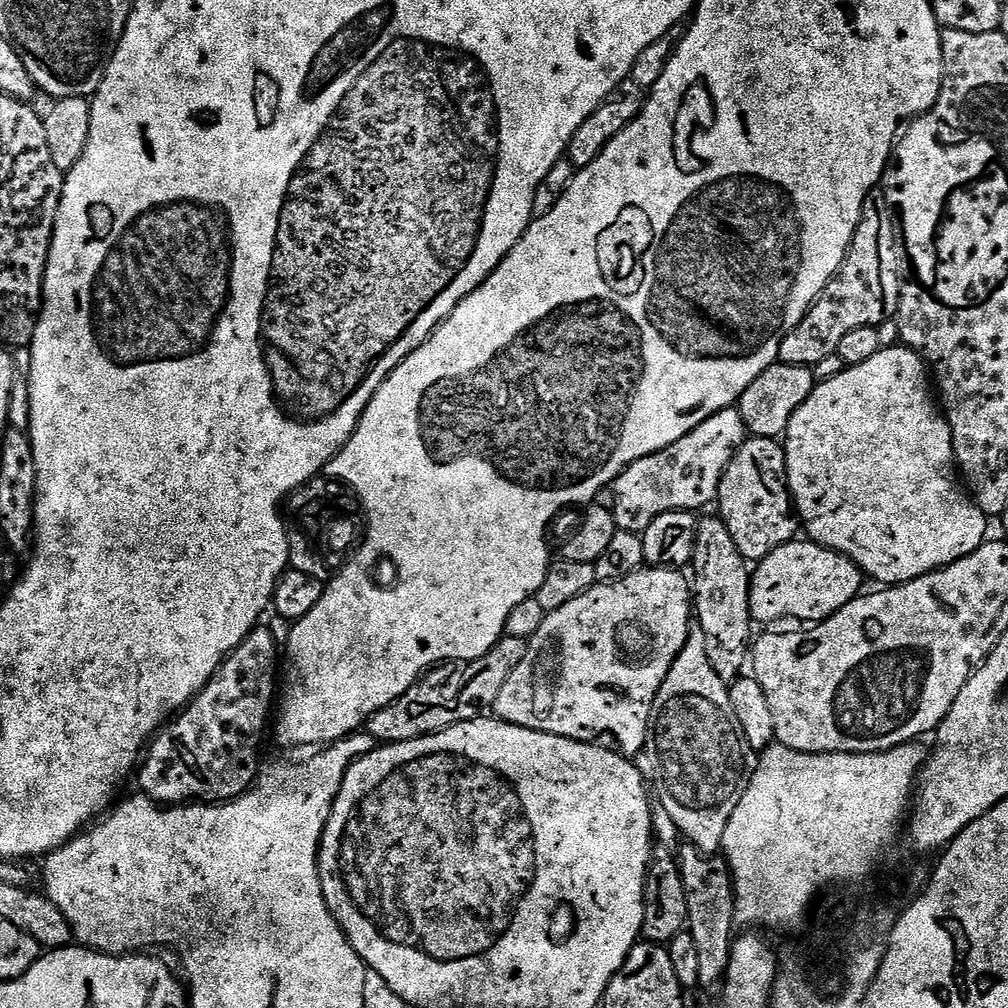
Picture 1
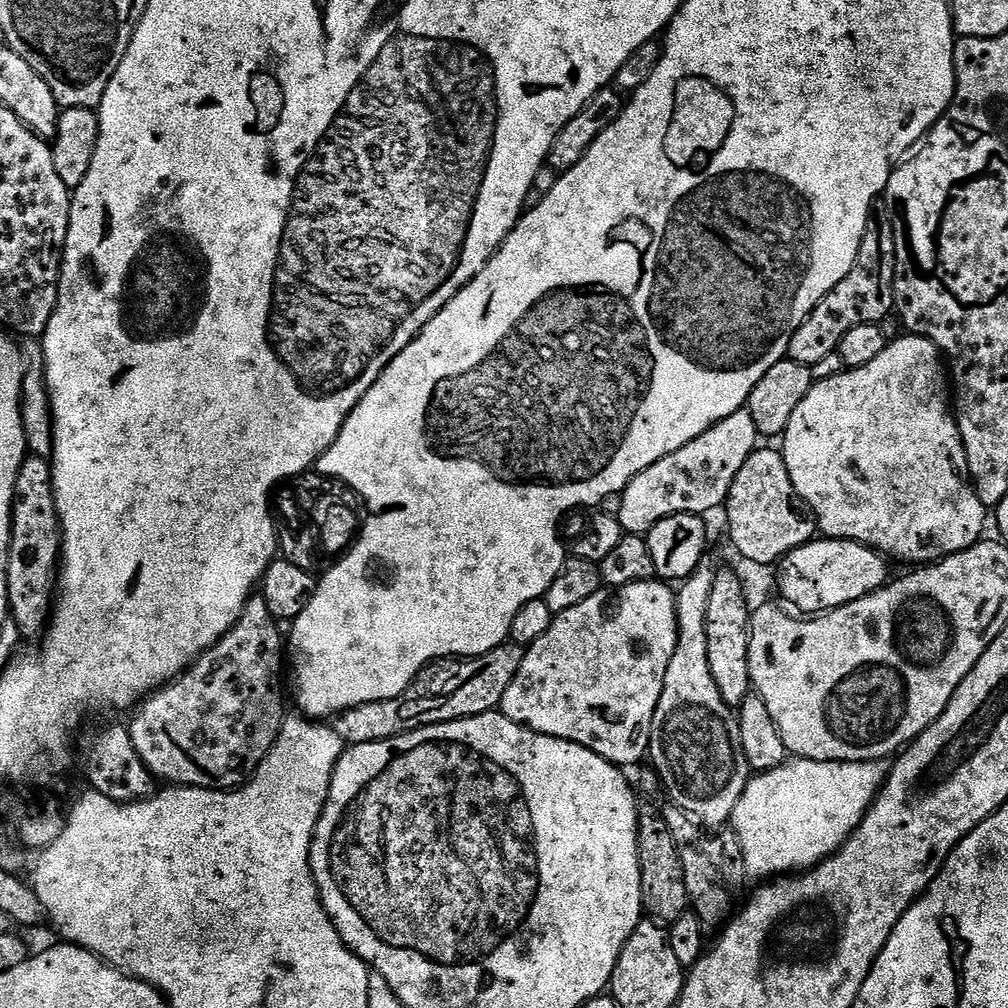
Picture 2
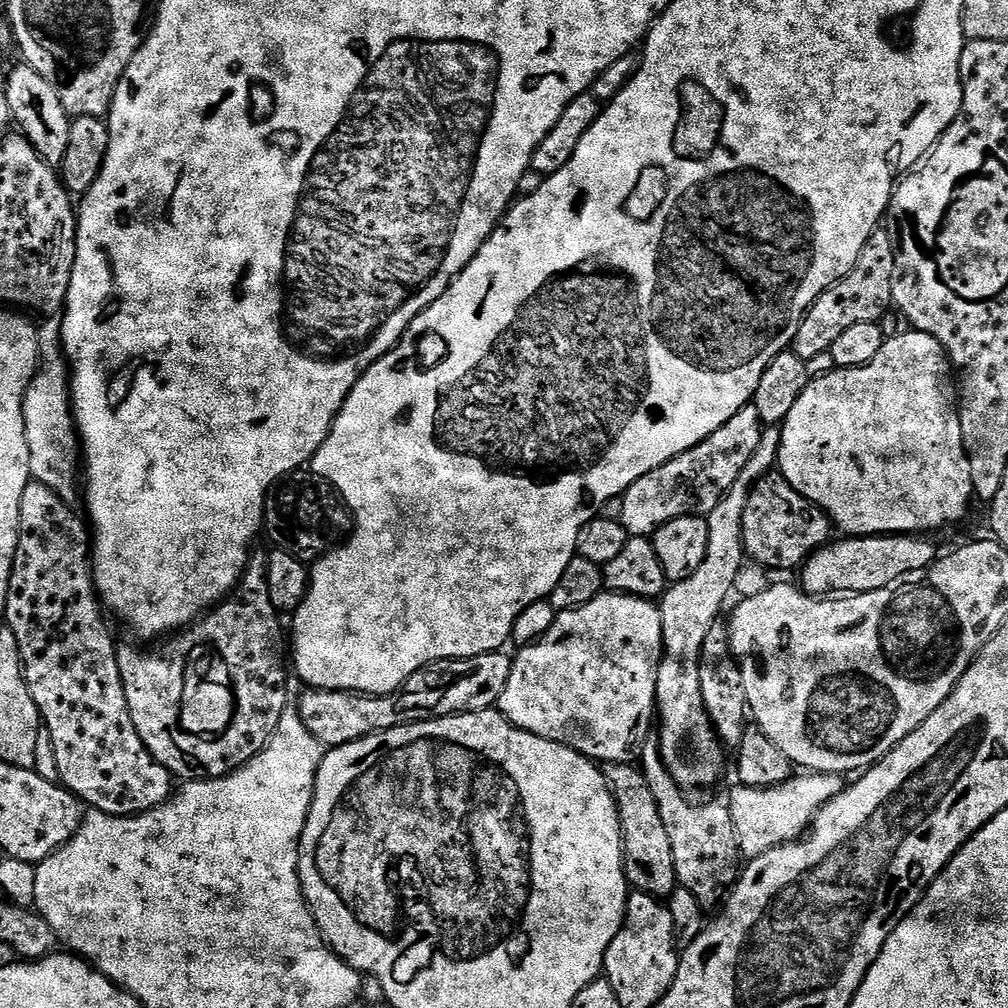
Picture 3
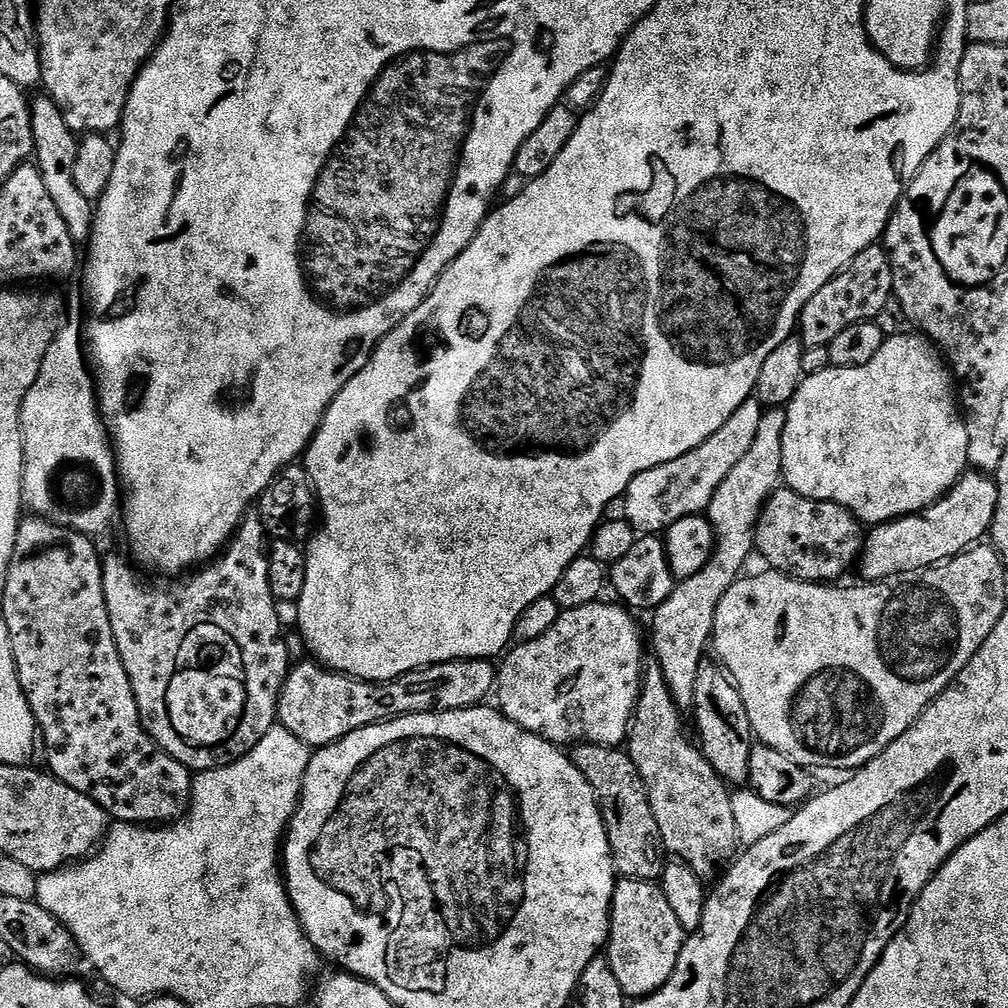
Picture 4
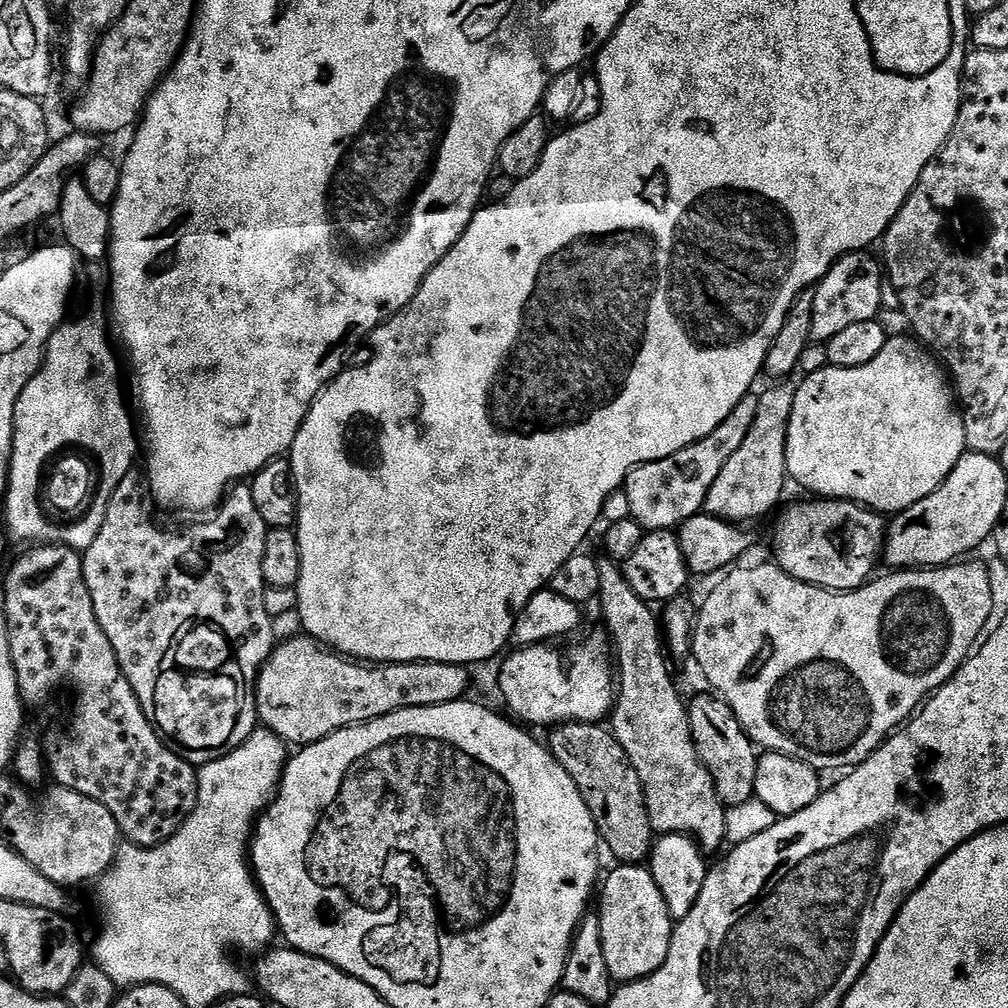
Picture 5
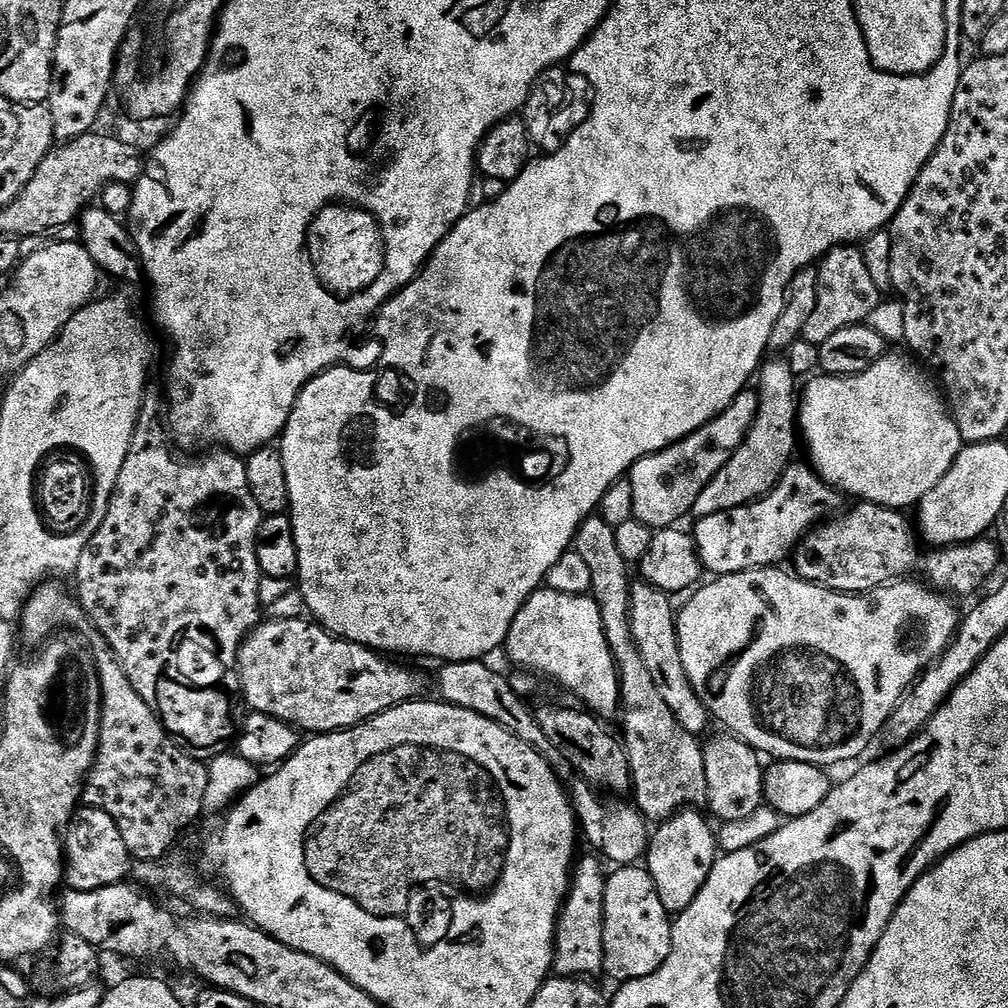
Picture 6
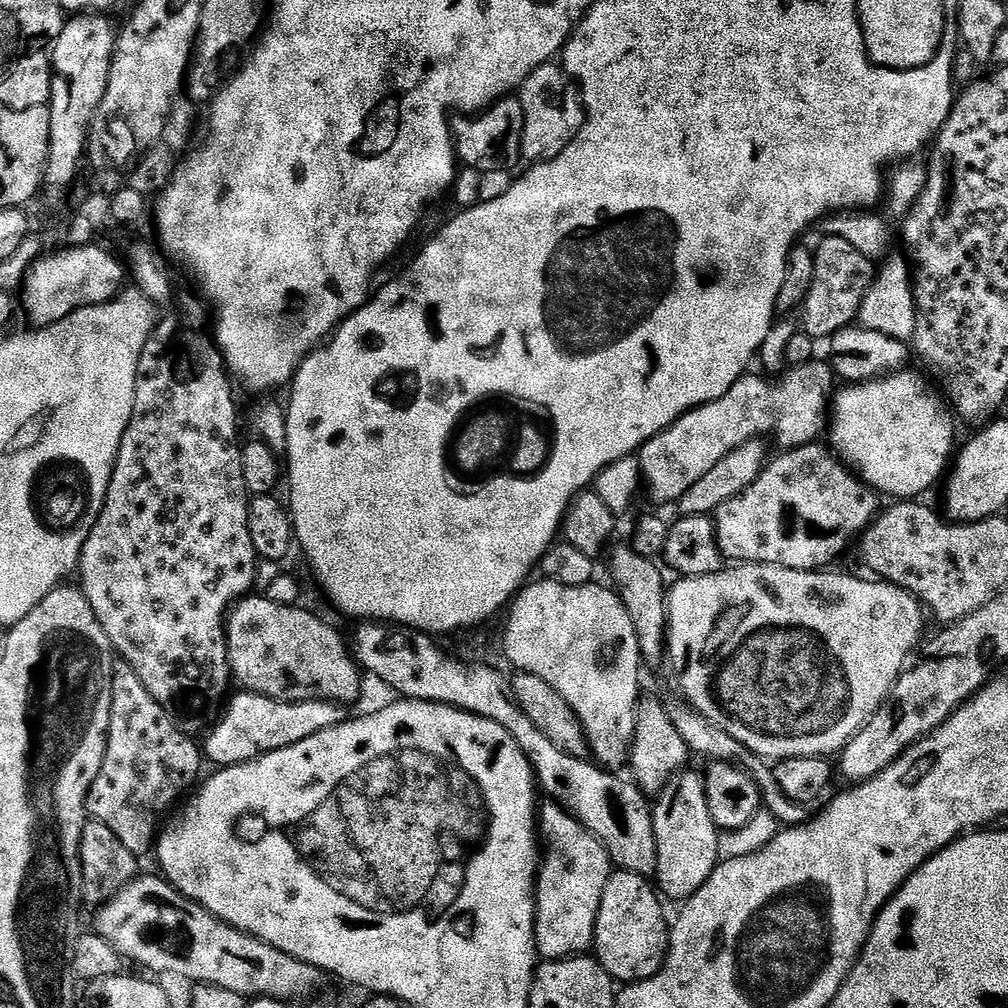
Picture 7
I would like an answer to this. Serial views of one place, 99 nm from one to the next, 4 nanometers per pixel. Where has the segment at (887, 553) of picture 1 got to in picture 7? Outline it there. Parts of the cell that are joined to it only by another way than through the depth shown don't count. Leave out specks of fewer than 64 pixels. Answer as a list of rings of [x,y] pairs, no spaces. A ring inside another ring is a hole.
[[[901,370],[893,372],[890,376],[856,382],[851,386],[844,386],[844,389],[841,387],[830,404],[831,447],[876,493],[885,497],[892,496],[888,498],[895,498],[897,501],[923,497],[922,494],[927,488],[935,486],[936,479],[940,475],[941,477],[945,475],[953,459],[952,443],[956,440],[957,421],[945,397],[923,375],[920,377],[918,373],[912,371]]]

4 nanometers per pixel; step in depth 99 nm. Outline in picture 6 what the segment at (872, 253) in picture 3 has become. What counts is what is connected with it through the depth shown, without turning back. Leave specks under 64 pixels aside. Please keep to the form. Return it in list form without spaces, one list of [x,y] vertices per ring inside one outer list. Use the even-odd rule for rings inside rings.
[[[859,247],[831,248],[819,261],[818,267],[818,303],[814,305],[814,314],[806,318],[802,339],[820,345],[826,342],[826,338],[838,334],[838,330],[868,324],[876,314],[876,307],[882,303],[882,293],[874,286],[873,277]]]

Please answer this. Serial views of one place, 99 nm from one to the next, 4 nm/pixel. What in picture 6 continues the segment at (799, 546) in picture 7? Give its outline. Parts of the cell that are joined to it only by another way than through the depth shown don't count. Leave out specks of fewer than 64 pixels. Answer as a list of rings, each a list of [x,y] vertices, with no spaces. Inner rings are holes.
[[[803,463],[789,464],[780,481],[761,500],[701,516],[695,521],[696,549],[705,573],[713,577],[729,576],[749,572],[751,568],[783,565],[783,560],[795,553],[800,541],[816,525],[835,517],[845,507],[845,497],[830,487],[811,463]]]

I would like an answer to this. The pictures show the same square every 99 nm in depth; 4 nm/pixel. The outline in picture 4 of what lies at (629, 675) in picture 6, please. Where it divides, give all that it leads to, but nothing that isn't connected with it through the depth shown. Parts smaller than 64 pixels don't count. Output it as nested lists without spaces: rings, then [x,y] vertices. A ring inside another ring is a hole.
[[[649,663],[640,682],[640,697],[628,729],[626,751],[634,766],[638,766],[642,782],[646,782],[650,810],[654,810],[665,853],[690,866],[700,880],[716,882],[738,855],[732,792],[699,747],[688,741],[680,716],[682,709],[674,702],[660,665]]]

